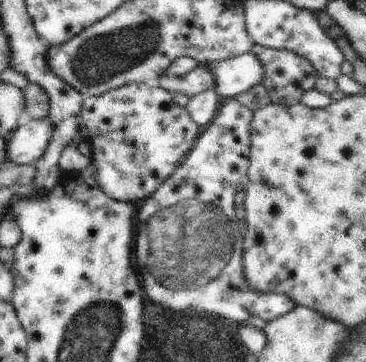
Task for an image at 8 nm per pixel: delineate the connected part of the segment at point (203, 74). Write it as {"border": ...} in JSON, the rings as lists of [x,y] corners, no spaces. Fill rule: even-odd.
{"border":[[[199,63],[189,74],[180,77],[166,77],[161,75],[155,80],[149,81],[152,87],[161,87],[172,93],[183,93],[187,96],[195,96],[196,94],[215,90],[216,80],[213,71],[206,63]]]}

